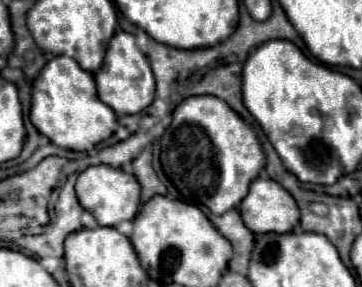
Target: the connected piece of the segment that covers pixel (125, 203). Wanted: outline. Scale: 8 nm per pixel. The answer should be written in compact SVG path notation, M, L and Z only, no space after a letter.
M109 165L87 167L83 173L79 173L77 183L75 183L75 193L77 193L81 207L85 211L89 211L99 221L99 225L105 225L105 227L115 227L121 221L133 219L141 205L137 179L125 171L109 167Z

